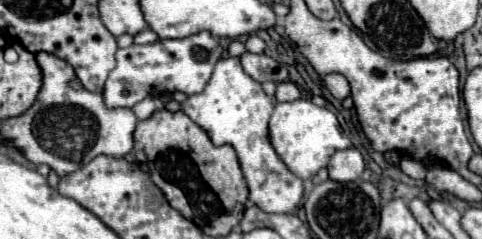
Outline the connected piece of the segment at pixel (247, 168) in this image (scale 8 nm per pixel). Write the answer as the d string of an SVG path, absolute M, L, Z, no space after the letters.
M220 58L204 92L188 96L180 104L180 110L208 132L214 146L234 146L250 188L250 200L258 208L264 212L292 212L300 204L304 184L282 164L268 138L268 118L274 110L274 98L266 96L262 86L244 74L238 58Z

